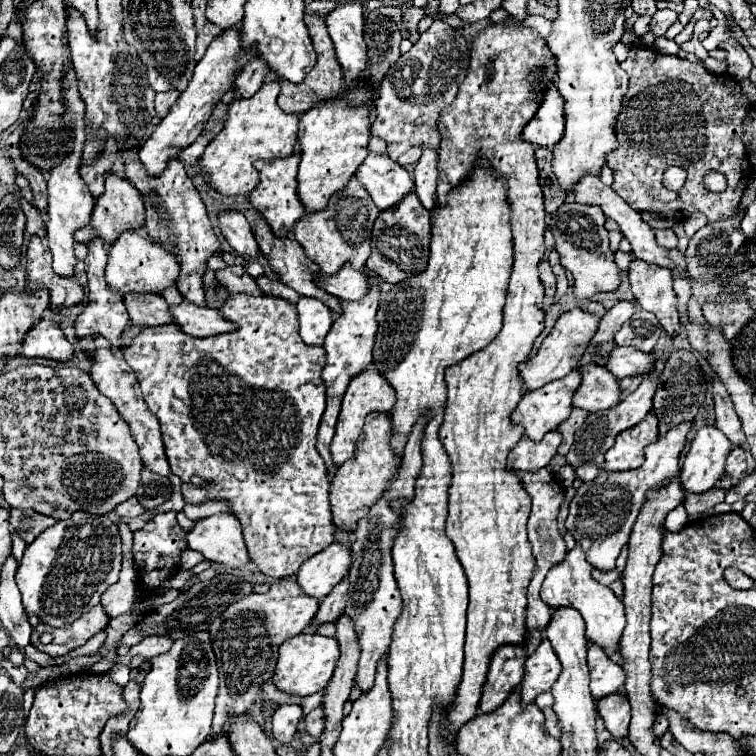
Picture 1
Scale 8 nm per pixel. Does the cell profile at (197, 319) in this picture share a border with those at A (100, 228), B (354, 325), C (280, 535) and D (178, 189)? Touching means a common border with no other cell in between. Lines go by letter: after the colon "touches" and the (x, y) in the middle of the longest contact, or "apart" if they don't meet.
A: apart
B: apart
C: touches (210, 335)
D: touches (194, 303)

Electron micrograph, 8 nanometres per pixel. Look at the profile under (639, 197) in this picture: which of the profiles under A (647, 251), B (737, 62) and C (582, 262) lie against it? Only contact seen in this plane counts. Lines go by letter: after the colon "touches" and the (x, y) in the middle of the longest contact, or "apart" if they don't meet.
A: touches (624, 200)
B: touches (733, 78)
C: apart

